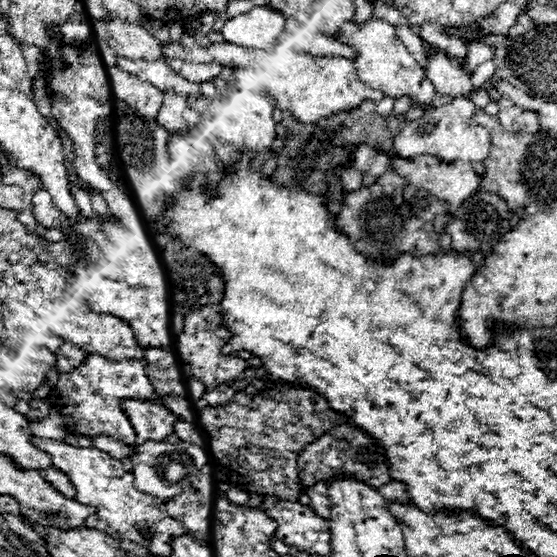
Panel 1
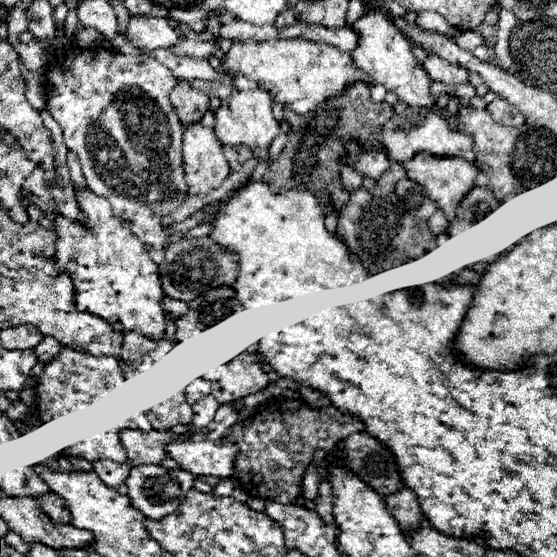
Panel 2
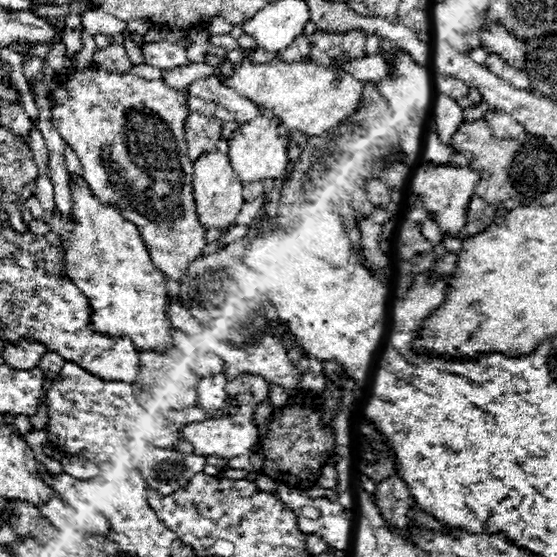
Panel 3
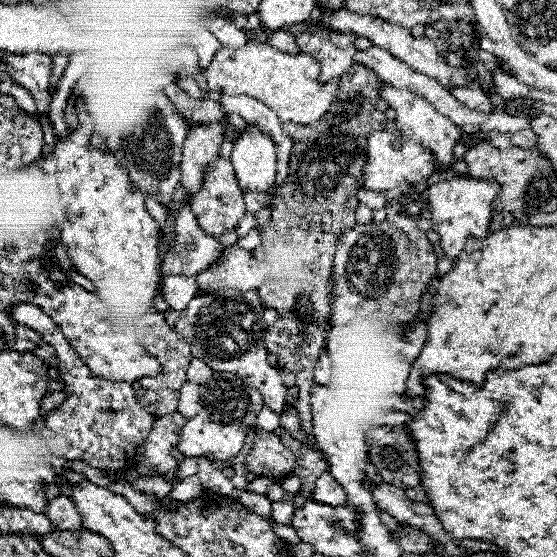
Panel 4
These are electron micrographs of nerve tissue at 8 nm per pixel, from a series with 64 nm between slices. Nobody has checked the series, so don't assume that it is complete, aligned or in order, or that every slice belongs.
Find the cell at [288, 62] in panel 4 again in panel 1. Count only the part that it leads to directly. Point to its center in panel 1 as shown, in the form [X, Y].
[314, 88]

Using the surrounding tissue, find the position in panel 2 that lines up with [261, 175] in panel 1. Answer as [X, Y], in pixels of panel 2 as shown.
[262, 168]

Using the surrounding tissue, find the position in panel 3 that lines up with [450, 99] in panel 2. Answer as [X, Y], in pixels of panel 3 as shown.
[446, 106]

